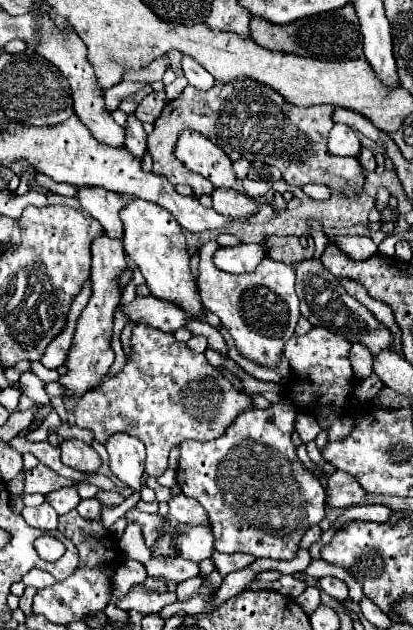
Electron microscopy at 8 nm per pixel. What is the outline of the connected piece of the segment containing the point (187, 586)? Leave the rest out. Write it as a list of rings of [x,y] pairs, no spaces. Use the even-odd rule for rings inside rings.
[[[200,576],[182,582],[182,584],[178,586],[178,600],[188,600],[188,598],[198,594],[198,590],[200,590],[202,584],[204,584],[204,580],[202,580]]]

